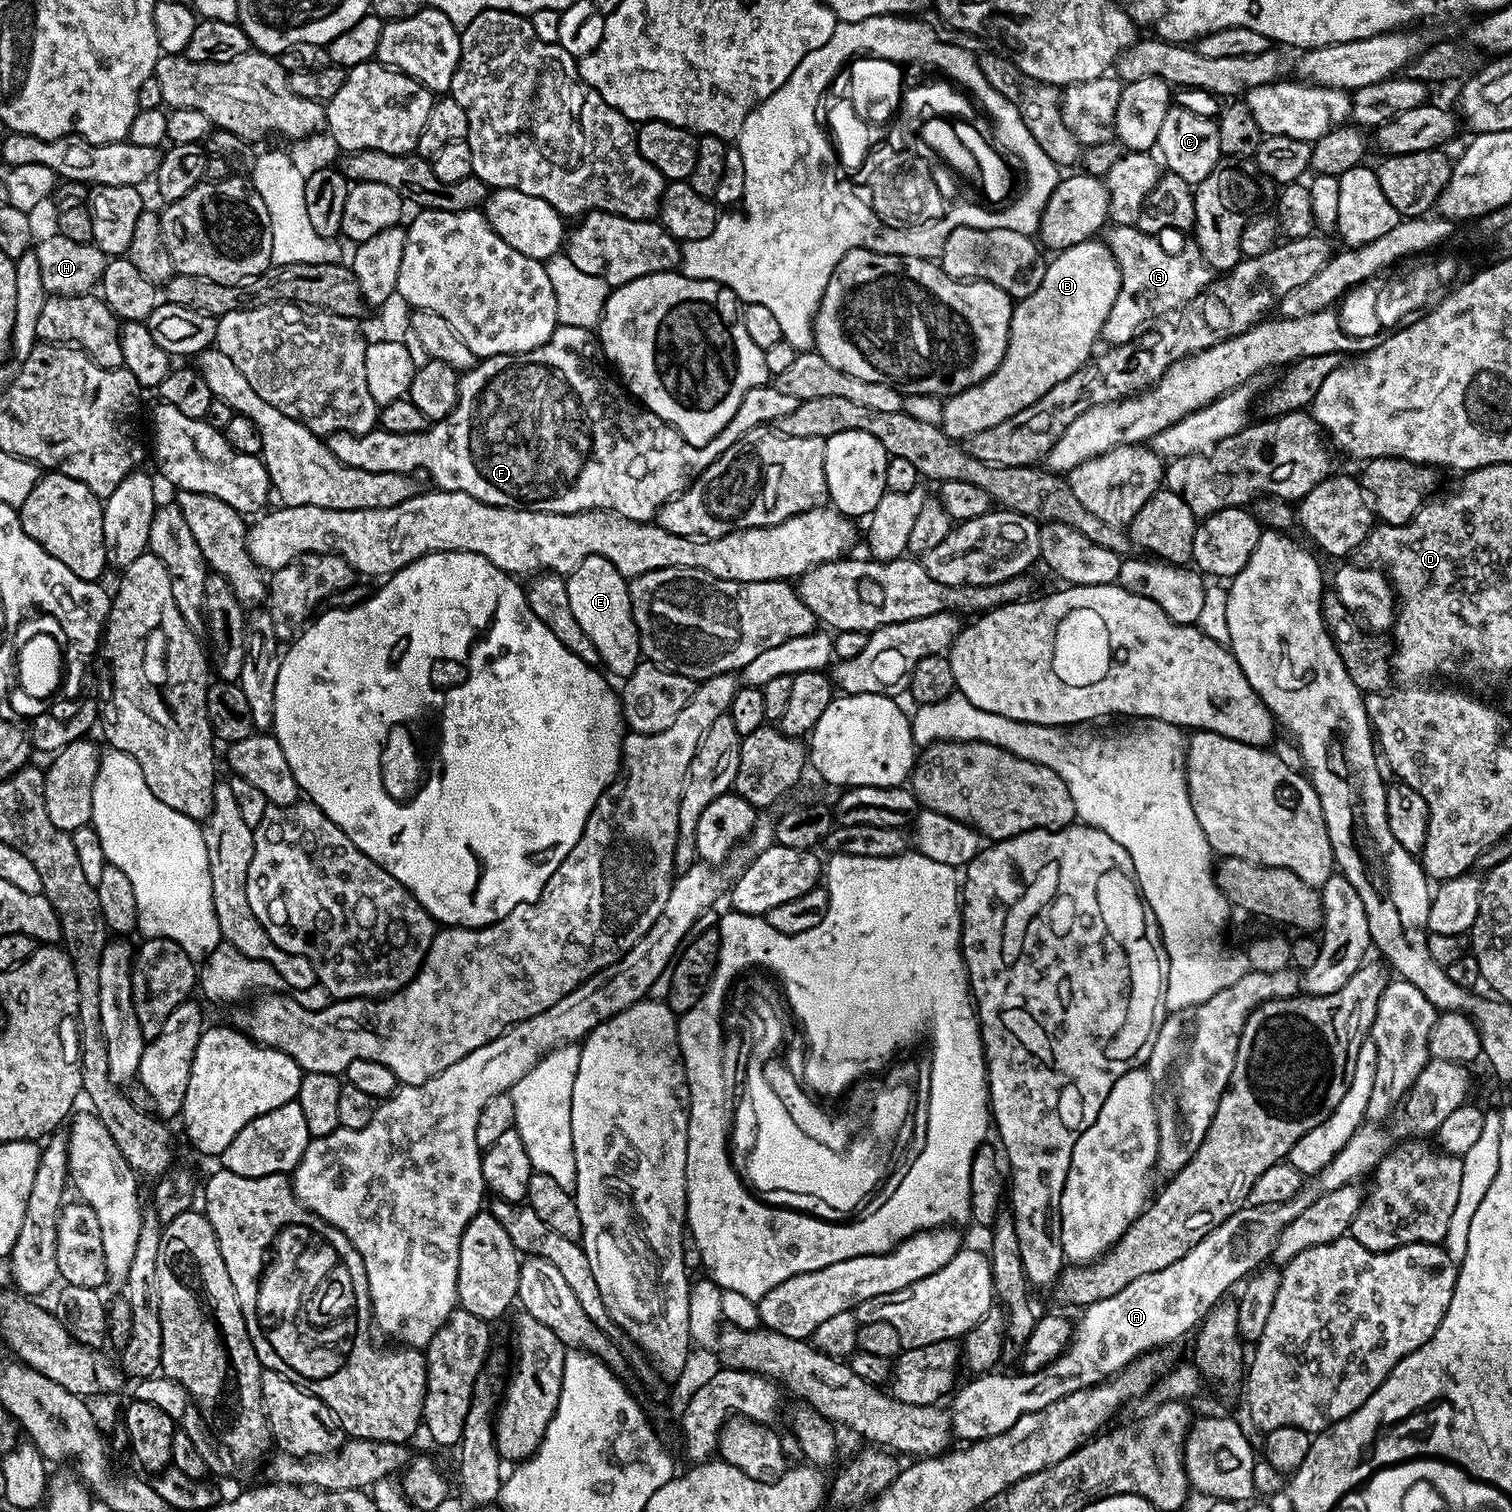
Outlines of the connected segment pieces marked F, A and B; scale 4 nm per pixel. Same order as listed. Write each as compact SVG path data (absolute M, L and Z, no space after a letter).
M561 324L556 327L554 334L545 344L534 350L523 352L517 356L483 357L460 376L458 402L454 406L454 410L450 410L450 414L446 414L446 418L429 423L425 432L390 434L383 430L373 430L361 436L355 436L349 432L333 432L331 436L327 437L326 443L334 454L334 458L338 458L338 462L342 462L346 466L354 466L354 470L370 470L374 474L402 474L403 476L425 472L436 483L433 485L439 491L470 494L470 498L478 498L478 502L483 504L493 504L503 508L529 508L554 514L613 512L622 518L648 522L655 517L665 502L679 496L699 472L706 470L706 466L710 466L710 462L714 462L714 458L718 458L726 450L730 450L730 446L734 446L734 442L738 442L738 438L742 438L742 434L786 418L786 414L790 414L790 410L794 410L797 403L798 401L794 398L790 398L790 394L782 394L782 390L778 390L775 386L768 384L758 386L754 390L750 390L750 394L746 394L746 398L742 398L742 406L738 406L738 414L734 414L734 418L730 418L730 422L722 430L722 434L718 434L718 438L710 438L710 442L706 442L706 446L695 448L678 434L678 430L674 430L666 422L662 422L662 418L658 418L658 414L654 414L629 395L623 383L610 371L595 331Z
M1364 1124L1357 1128L1349 1142L1346 1142L1342 1150L1335 1155L1333 1162L1330 1162L1330 1166L1324 1167L1313 1177L1313 1180L1307 1181L1300 1192L1286 1203L1264 1207L1247 1205L1240 1208L1230 1218L1226 1218L1222 1226L1206 1234L1206 1238L1202 1238L1202 1242L1198 1242L1194 1250L1186 1250L1186 1254L1182 1254L1178 1262L1173 1262L1171 1266L1165 1266L1162 1270L1154 1270L1154 1274L1146 1274L1143 1278L1130 1282L1130 1286L1118 1290L1114 1298L1102 1298L1102 1302L1089 1304L1079 1313L1080 1322L1078 1320L1075 1323L1071 1344L1053 1364L1047 1364L1045 1368L1039 1368L1036 1372L1021 1371L1020 1376L1003 1376L1000 1370L993 1370L972 1378L964 1389L961 1387L951 1397L953 1400L952 1404L950 1403L950 1415L953 1433L959 1439L961 1436L964 1439L961 1441L964 1442L997 1436L1010 1430L1010 1426L1014 1426L1014 1422L1018 1422L1018 1418L1022 1418L1024 1414L1034 1414L1034 1410L1042 1410L1052 1402L1066 1398L1068 1394L1102 1384L1105 1380L1119 1374L1126 1365L1137 1360L1139 1356L1154 1352L1158 1348L1175 1345L1175 1340L1182 1339L1188 1331L1189 1335L1204 1319L1204 1315L1227 1297L1224 1295L1227 1294L1228 1289L1238 1280L1243 1281L1250 1276L1271 1257L1273 1246L1282 1230L1316 1201L1322 1192L1338 1190L1338 1187L1355 1183L1362 1179L1360 1177L1364 1175L1367 1177L1375 1171L1394 1144L1394 1139L1392 1140L1389 1132L1382 1128L1384 1127L1378 1124Z
M1093 238L1086 242L1078 242L1078 246L1070 246L1055 253L1048 260L1046 274L1042 277L1038 290L1034 290L1034 294L1026 298L1015 301L1010 318L1010 338L998 370L994 370L994 374L990 374L982 382L947 397L944 400L940 427L951 440L967 442L974 434L982 434L982 430L990 430L990 426L998 426L998 422L1014 418L1018 410L1034 406L1034 402L1038 402L1038 398L1042 398L1046 390L1054 390L1058 382L1066 382L1070 374L1074 374L1082 365L1093 359L1097 351L1096 344L1098 345L1100 340L1100 331L1110 314L1110 306L1114 306L1118 298L1119 289L1118 262L1103 239Z

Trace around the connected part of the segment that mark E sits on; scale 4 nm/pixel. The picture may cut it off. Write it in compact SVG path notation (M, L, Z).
M601 556L586 558L574 571L567 573L566 581L571 613L594 644L594 650L598 650L600 664L613 677L626 678L634 674L634 670L642 663L642 653L628 593L629 581L617 570L614 562Z

